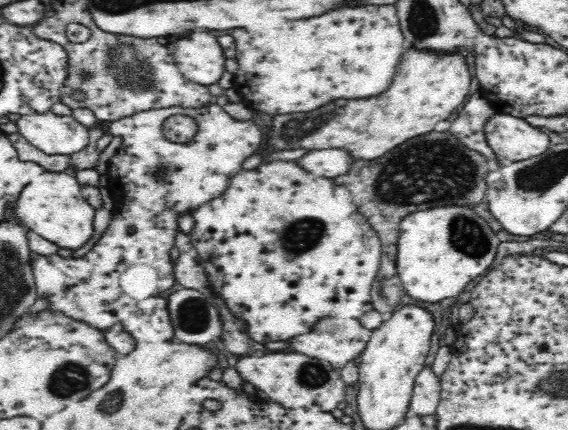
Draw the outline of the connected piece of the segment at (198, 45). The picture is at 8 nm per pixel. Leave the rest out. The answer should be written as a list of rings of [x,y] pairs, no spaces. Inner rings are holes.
[[[194,33],[176,43],[173,60],[189,82],[208,86],[222,77],[226,57],[216,39],[212,33]]]

